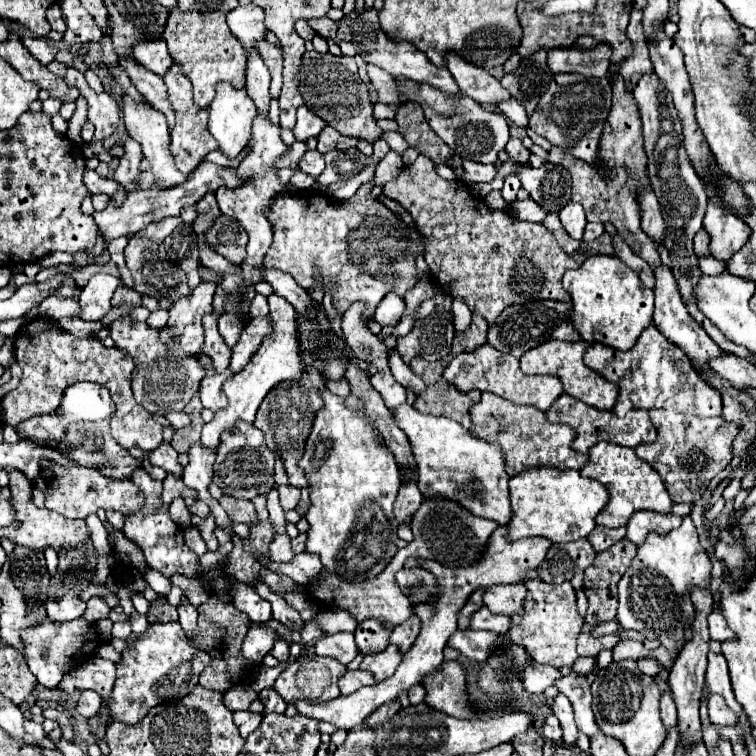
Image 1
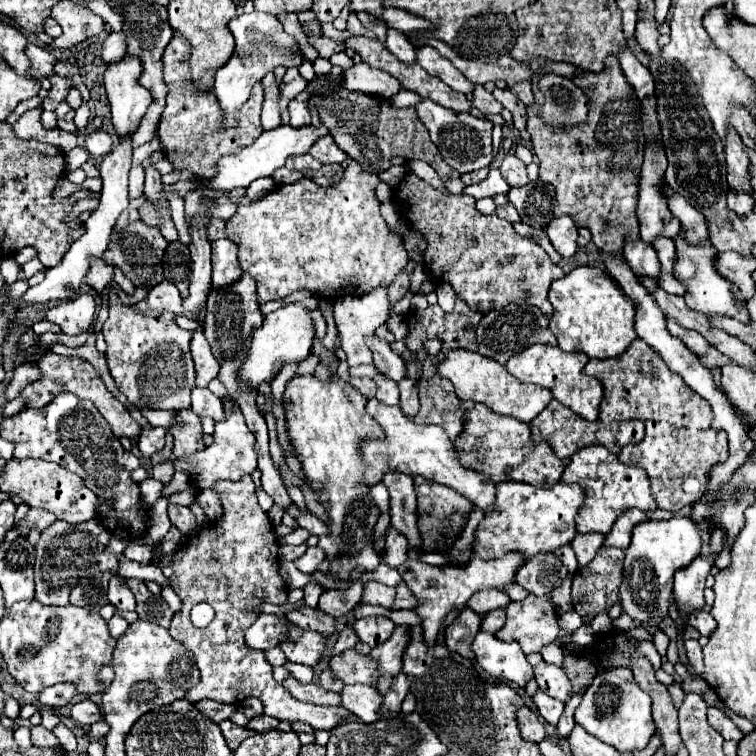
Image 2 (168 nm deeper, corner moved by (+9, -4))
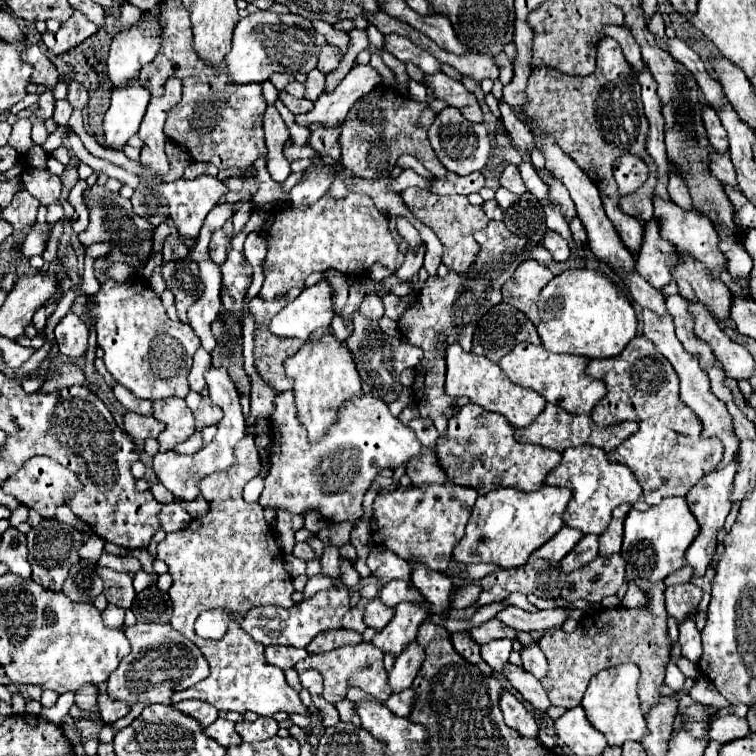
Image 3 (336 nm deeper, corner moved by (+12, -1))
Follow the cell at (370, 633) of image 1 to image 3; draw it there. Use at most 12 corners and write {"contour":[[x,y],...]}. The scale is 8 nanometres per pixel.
{"contour":[[378,597],[368,601],[364,623],[374,631],[384,629],[394,617]]}

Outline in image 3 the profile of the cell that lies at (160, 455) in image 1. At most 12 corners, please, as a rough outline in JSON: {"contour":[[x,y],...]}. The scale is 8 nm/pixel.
{"contour":[[138,413],[124,417],[124,429],[134,441],[156,439],[164,423]]}

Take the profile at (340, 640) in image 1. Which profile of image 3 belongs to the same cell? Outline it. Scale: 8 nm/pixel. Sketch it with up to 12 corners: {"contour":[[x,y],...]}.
{"contour":[[348,609],[342,629],[364,633],[362,609]]}

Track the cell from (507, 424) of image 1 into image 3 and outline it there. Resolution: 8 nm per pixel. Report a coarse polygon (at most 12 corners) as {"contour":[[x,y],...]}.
{"contour":[[464,405],[438,439],[448,479],[534,491],[562,453],[522,445],[504,415]]}

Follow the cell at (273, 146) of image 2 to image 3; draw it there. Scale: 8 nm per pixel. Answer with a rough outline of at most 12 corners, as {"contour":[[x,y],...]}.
{"contour":[[354,65],[314,109],[296,115],[300,127],[334,129],[350,107],[382,79],[370,65]]}

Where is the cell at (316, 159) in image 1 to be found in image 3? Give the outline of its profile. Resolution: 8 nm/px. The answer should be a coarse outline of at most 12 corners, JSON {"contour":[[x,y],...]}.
{"contour":[[290,145],[284,157],[292,163],[298,159],[312,159],[316,155],[308,145]]}

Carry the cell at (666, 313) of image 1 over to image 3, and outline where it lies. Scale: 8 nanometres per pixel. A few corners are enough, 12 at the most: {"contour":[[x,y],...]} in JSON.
{"contour":[[602,195],[608,219],[620,239],[638,253],[644,241],[644,227],[620,211],[616,197]]}

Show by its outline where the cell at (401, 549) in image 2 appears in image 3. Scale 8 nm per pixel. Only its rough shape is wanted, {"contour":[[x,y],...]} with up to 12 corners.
{"contour":[[370,551],[368,567],[382,583],[410,581],[410,563],[390,551]]}

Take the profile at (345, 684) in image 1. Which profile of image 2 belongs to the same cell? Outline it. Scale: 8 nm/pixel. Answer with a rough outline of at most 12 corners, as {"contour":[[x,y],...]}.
{"contour":[[367,684],[345,686],[341,698],[365,724],[381,720],[383,696]]}

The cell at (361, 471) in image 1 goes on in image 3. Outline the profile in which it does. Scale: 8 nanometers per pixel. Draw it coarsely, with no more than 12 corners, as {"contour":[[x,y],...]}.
{"contour":[[324,335],[284,361],[300,425],[320,441],[362,395],[350,351]]}

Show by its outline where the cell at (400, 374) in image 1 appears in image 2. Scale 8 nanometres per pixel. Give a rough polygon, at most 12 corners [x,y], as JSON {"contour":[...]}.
{"contour":[[377,336],[367,338],[375,368],[399,382],[406,377],[406,366],[389,342]]}

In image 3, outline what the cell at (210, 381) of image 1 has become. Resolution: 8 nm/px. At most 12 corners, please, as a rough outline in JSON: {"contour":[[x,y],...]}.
{"contour":[[190,391],[186,403],[194,413],[198,431],[216,425],[222,409],[210,397]]}

